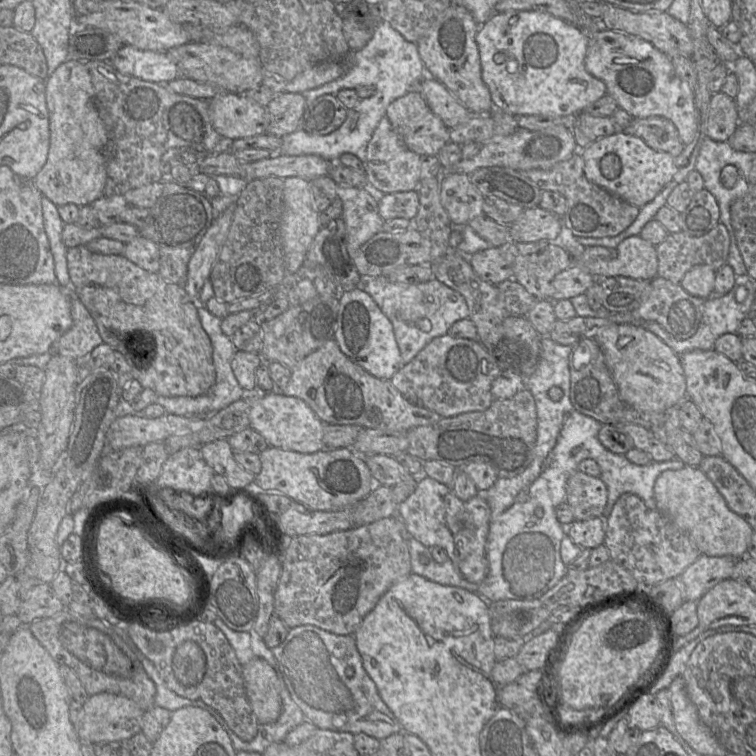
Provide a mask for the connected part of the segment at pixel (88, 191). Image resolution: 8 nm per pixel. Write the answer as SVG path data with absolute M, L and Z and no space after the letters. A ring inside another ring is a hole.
M68 59L62 63L45 81L46 105L49 112L50 147L45 165L34 178L36 187L57 206L76 204L79 207L91 205L103 196L106 183L105 147L108 132L94 98L91 75L84 62Z

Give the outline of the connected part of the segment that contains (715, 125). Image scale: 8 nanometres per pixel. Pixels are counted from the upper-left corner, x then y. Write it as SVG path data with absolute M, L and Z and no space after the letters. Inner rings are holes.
M725 93L712 94L707 123L707 136L717 142L728 142L739 125L735 99Z

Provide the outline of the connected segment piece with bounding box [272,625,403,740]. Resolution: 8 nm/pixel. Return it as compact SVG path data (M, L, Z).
M313 625L297 626L272 652L293 701L317 728L365 733L379 740L403 732L364 669L354 635L337 635Z

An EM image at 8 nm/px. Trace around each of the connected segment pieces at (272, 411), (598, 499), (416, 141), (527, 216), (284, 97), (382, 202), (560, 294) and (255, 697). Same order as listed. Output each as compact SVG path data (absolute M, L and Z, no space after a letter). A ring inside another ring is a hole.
M246 391L250 399L249 421L252 429L260 433L269 446L300 453L315 453L326 448L323 443L324 423L311 407L298 397L284 395L280 391Z
M575 471L566 484L566 502L575 521L600 517L608 500L608 490L600 477Z
M413 89L391 102L387 107L386 116L404 144L420 156L437 156L441 148L450 142L449 128L433 113L425 98L417 89Z
M540 206L525 209L517 220L509 225L512 242L554 241L562 229L562 218Z
M284 91L275 95L266 108L270 115L266 132L283 137L301 128L306 99L302 93Z
M412 191L383 194L378 201L379 215L384 221L393 218L414 220L419 209L419 194Z
M573 264L554 277L552 281L552 301L571 299L584 294L595 282L595 279L594 276L583 270L579 265Z
M254 658L242 669L246 695L260 724L276 721L282 712L279 680L274 668L262 658Z

